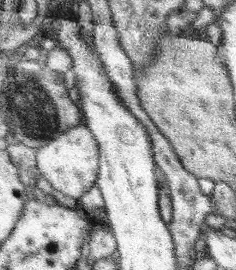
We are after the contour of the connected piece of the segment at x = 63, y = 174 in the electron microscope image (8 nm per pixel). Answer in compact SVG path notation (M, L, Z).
M87 125L71 128L39 149L38 166L52 187L64 195L80 200L98 183L102 169L99 140Z

